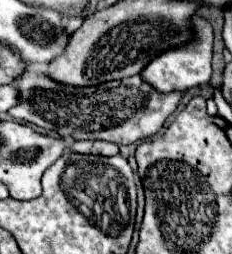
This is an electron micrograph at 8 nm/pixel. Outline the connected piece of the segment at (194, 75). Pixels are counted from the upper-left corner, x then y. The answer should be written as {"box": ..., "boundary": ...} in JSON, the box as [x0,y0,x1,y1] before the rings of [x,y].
{"box":[142,17,212,93],"boundary":[[[194,17],[192,23],[196,29],[196,39],[192,43],[178,47],[178,49],[170,49],[170,51],[154,57],[152,63],[148,63],[148,67],[142,71],[142,77],[152,87],[158,87],[158,91],[162,91],[162,93],[186,91],[186,89],[200,87],[210,81],[210,75],[212,75],[212,65],[210,65],[212,63],[212,25],[202,17]]]}

